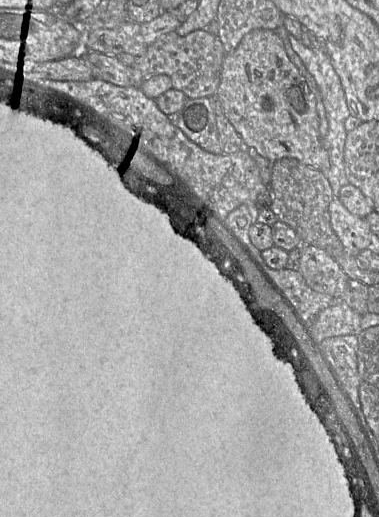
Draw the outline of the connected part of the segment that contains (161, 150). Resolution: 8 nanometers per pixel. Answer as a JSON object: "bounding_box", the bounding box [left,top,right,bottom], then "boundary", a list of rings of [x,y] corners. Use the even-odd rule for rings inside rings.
{"bounding_box":[41,78,177,170],"boundary":[[[92,78],[87,81],[58,81],[44,79],[41,80],[41,87],[50,88],[59,93],[68,95],[86,108],[96,111],[100,116],[106,118],[134,137],[139,146],[141,146],[150,157],[165,165],[167,170],[169,170],[168,165],[165,163],[167,162],[167,146],[174,138],[177,126],[170,116],[161,111],[156,101],[146,96],[139,87],[117,86],[97,78]]]}

